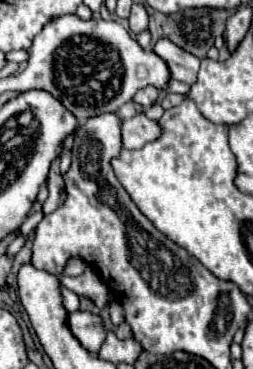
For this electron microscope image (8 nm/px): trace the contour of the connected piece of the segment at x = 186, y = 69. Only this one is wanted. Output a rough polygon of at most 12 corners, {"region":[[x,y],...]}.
{"region":[[170,39],[154,51],[168,63],[174,79],[194,85],[198,61]]}

